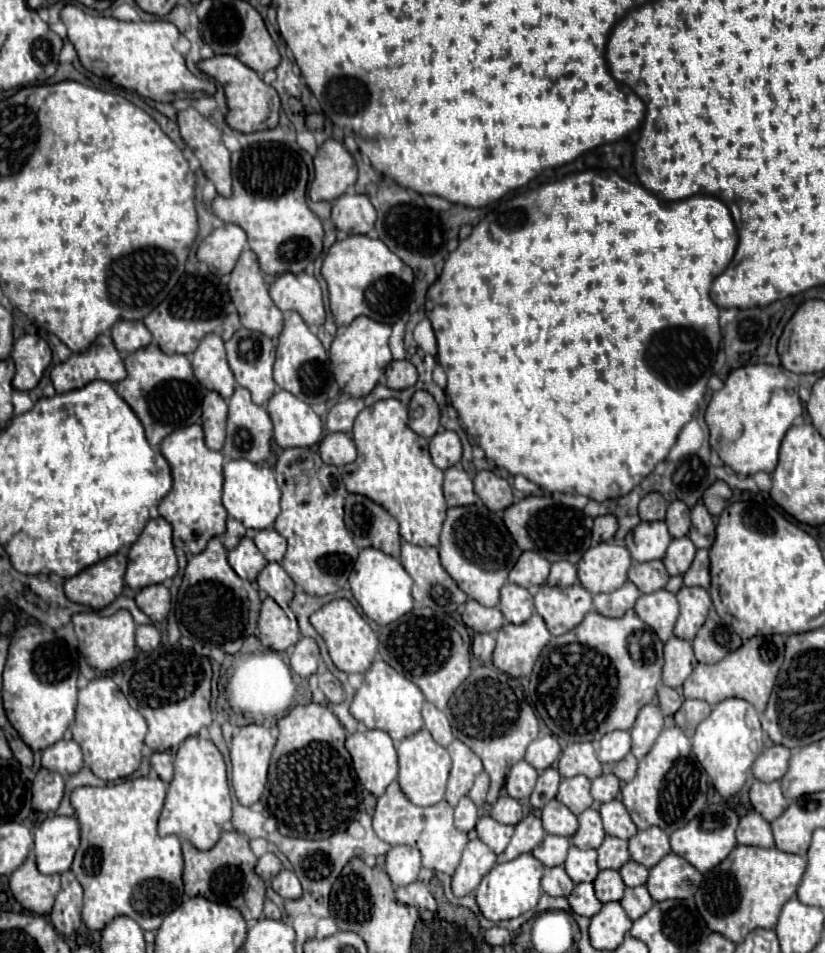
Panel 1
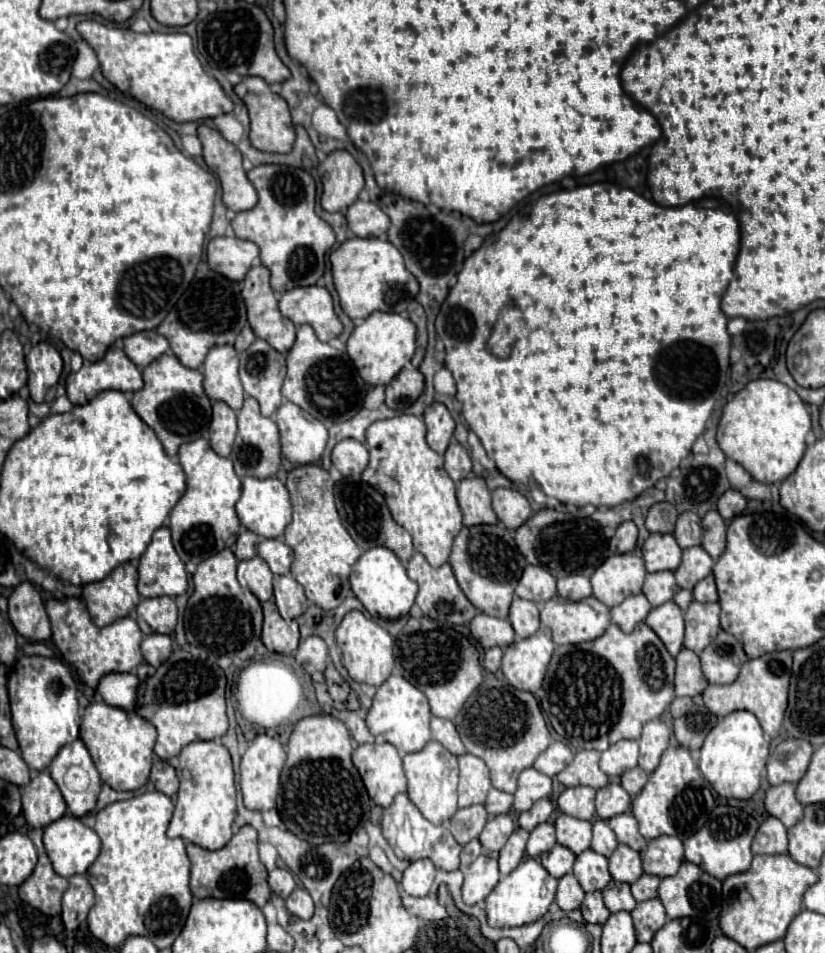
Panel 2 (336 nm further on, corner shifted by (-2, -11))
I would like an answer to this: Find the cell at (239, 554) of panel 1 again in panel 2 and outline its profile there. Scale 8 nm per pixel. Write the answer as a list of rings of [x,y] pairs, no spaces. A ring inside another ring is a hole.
[[[252,557],[250,561],[246,561],[246,573],[244,573],[246,585],[248,589],[258,597],[260,603],[268,601],[272,597],[272,571],[268,567],[268,563],[260,557]]]

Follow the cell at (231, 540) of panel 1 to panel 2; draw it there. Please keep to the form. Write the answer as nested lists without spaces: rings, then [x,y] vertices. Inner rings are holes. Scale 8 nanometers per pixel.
[[[244,529],[240,535],[238,535],[238,541],[234,545],[234,555],[238,557],[238,561],[246,561],[246,559],[252,559],[256,555],[256,549],[258,549],[258,543],[260,543],[260,537],[248,529]]]

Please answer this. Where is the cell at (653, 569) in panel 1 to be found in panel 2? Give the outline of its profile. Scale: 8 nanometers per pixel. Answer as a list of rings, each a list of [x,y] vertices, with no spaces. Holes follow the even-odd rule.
[[[658,571],[658,573],[648,573],[644,581],[642,593],[646,599],[652,603],[652,607],[658,607],[666,601],[670,601],[676,593],[676,579],[672,571]]]

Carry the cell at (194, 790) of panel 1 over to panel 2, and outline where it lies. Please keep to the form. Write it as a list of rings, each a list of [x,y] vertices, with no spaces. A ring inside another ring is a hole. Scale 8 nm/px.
[[[194,741],[178,755],[176,771],[180,791],[168,835],[182,837],[210,851],[222,849],[232,837],[232,823],[236,819],[236,783],[228,749],[218,741]]]

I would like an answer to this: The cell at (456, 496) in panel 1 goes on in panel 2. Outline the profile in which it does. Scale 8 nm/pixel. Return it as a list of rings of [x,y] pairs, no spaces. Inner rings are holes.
[[[466,477],[456,489],[458,503],[464,515],[464,525],[494,525],[498,521],[492,509],[492,497],[482,477]]]

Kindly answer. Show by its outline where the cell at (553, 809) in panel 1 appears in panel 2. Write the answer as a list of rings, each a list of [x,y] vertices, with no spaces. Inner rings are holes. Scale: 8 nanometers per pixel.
[[[560,815],[556,819],[556,837],[558,843],[568,847],[572,853],[580,855],[582,851],[590,849],[592,841],[592,823],[574,819],[570,815]]]

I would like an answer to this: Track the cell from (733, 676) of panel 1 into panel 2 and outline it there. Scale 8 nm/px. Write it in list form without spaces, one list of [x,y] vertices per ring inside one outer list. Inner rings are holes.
[[[774,651],[766,653],[758,659],[750,659],[742,665],[738,679],[730,685],[708,685],[702,693],[704,705],[716,717],[726,717],[732,711],[744,709],[758,717],[764,733],[768,737],[778,737],[784,711],[788,707],[788,685],[790,685],[790,667],[792,667],[792,651]]]

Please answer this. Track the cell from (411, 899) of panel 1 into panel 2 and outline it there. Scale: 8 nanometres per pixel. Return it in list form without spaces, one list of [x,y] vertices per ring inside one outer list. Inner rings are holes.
[[[402,893],[402,903],[404,907],[416,915],[422,921],[438,921],[438,919],[448,919],[446,909],[432,897],[410,897]]]

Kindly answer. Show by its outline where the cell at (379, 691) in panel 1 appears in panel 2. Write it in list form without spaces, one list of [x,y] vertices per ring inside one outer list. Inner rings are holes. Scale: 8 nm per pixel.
[[[390,675],[390,679],[378,687],[366,723],[372,735],[382,735],[388,743],[392,743],[398,749],[404,769],[404,755],[420,751],[430,741],[430,717],[432,713],[426,695],[404,677]]]

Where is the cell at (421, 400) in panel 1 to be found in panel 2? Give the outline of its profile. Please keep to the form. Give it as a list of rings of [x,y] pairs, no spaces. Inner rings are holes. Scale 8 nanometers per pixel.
[[[432,403],[424,411],[424,421],[428,427],[428,435],[426,435],[428,445],[438,455],[444,455],[444,451],[448,449],[448,443],[452,439],[452,433],[454,433],[454,419],[452,419],[450,411],[442,403]]]

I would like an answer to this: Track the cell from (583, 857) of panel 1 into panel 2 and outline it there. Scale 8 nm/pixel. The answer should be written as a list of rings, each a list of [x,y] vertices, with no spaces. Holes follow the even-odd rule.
[[[592,849],[576,857],[574,875],[586,893],[604,889],[612,881],[612,875],[608,871],[608,859],[604,855],[598,855]]]

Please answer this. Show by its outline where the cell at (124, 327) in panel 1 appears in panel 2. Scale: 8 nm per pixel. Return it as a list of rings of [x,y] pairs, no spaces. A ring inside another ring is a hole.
[[[140,331],[124,339],[124,351],[130,357],[130,361],[136,363],[138,367],[146,367],[168,349],[170,349],[168,339],[158,335],[156,331]]]

